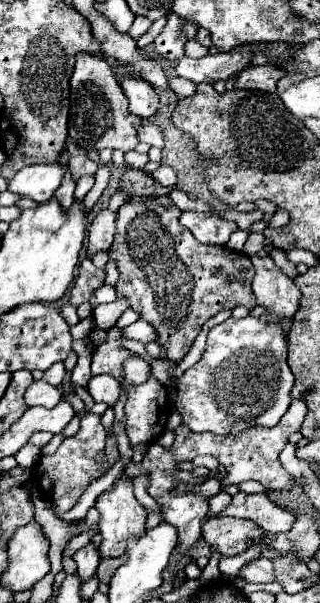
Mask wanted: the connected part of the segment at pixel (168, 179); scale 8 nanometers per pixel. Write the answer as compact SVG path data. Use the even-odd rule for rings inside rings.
M160 165L152 175L160 181L160 185L166 185L166 187L174 187L176 179L178 179L176 171L172 167L166 167L166 165Z

